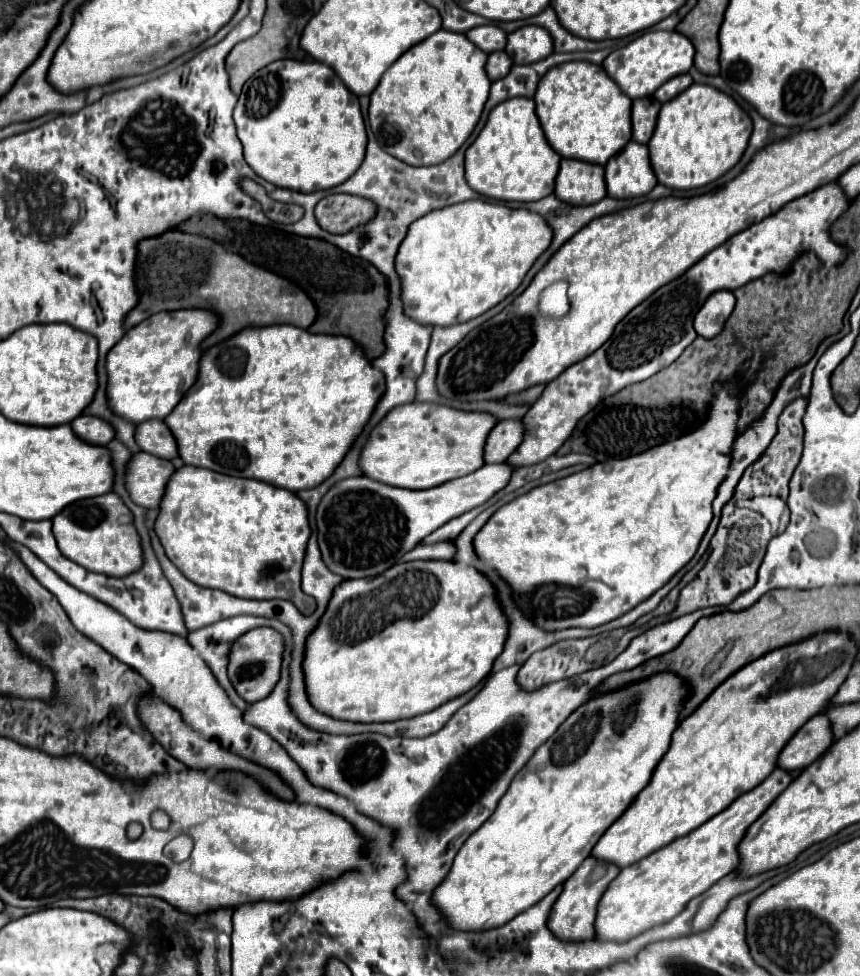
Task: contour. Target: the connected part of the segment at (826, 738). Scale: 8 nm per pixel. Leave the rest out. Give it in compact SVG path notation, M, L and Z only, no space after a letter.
M826 713L812 717L782 749L778 757L778 767L788 771L804 769L814 763L834 741L832 723Z

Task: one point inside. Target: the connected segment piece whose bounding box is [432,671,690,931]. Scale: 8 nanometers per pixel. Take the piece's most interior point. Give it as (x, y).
(584, 778)

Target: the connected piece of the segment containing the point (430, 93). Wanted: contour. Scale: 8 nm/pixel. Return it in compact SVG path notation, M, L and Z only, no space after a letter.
M436 31L436 35L430 35L424 39L424 43L418 43L416 47L410 47L380 79L378 87L370 95L370 109L368 109L368 121L374 137L378 139L380 147L390 153L392 157L408 163L408 165L438 165L452 157L464 141L474 131L484 103L490 93L490 79L484 75L484 63L488 55L480 51L478 47L472 47L468 43L464 33L454 31Z

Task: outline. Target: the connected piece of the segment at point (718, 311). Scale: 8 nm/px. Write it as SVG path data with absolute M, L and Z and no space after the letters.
M716 291L708 297L702 309L694 317L694 329L702 337L714 337L722 331L726 319L734 311L734 295L732 291Z

